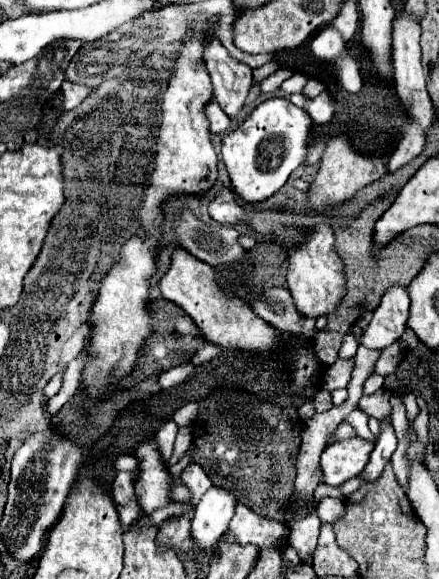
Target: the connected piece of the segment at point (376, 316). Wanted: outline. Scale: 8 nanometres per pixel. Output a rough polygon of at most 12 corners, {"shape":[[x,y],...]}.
{"shape":[[391,287],[363,333],[363,345],[383,351],[405,331],[409,295]]}

